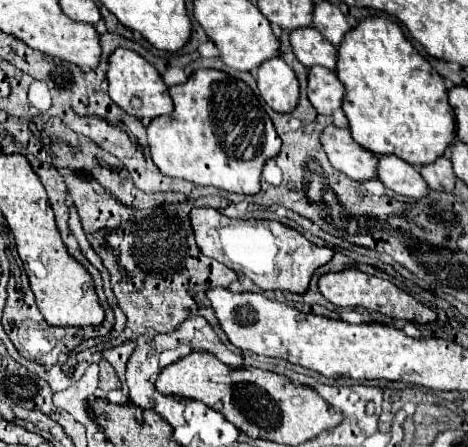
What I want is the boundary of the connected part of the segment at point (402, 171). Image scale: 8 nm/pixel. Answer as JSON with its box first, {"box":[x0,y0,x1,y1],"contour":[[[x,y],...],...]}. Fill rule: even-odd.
{"box":[376,156,428,198],"contour":[[[378,156],[378,164],[376,164],[376,172],[378,172],[378,180],[394,190],[396,194],[402,196],[412,196],[412,198],[422,198],[428,192],[428,186],[424,182],[424,178],[418,174],[418,170],[400,160],[398,156]]]}

